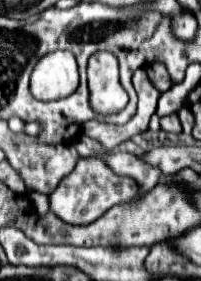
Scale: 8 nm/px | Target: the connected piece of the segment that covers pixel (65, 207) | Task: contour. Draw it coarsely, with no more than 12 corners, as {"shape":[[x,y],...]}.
{"shape":[[81,158],[49,196],[51,212],[83,226],[139,186]]}

